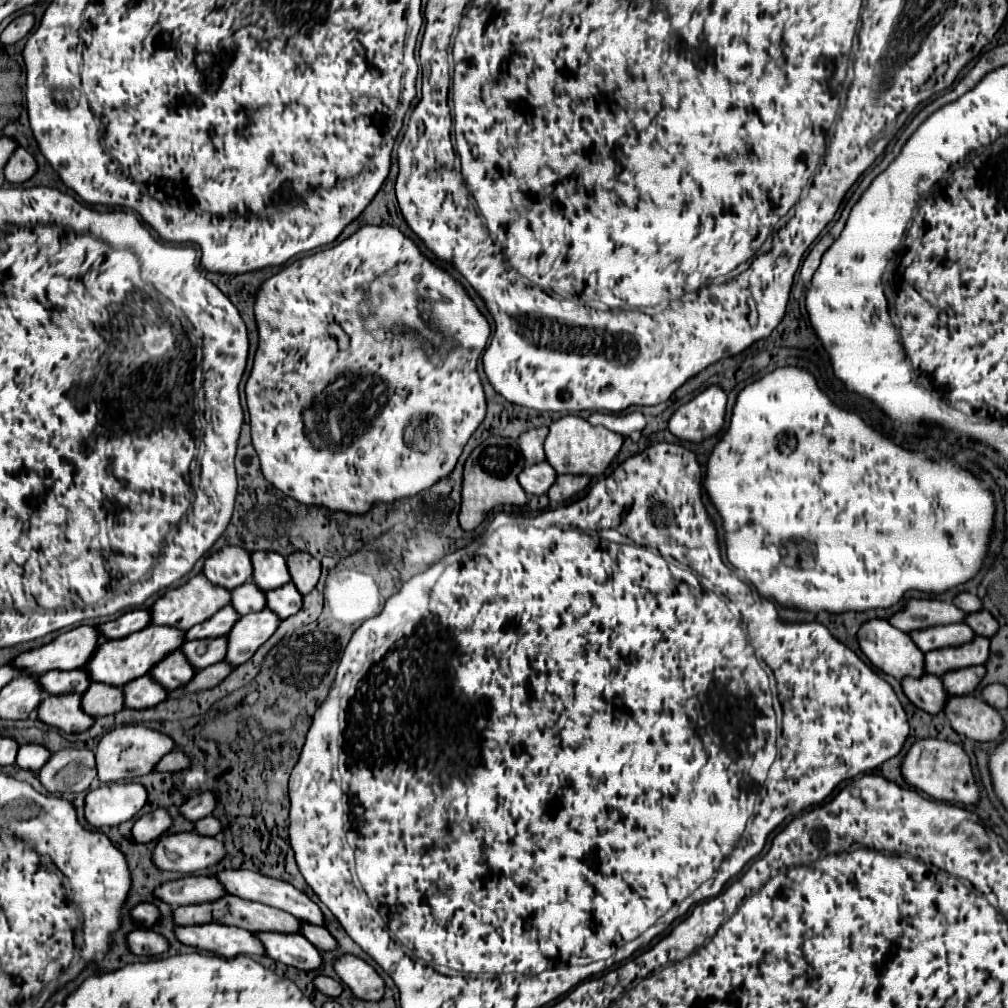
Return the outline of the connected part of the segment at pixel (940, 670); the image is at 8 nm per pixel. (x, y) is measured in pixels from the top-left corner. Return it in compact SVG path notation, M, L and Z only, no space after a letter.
M976 636L974 642L958 648L942 648L926 652L926 672L942 678L946 670L960 670L966 666L984 664L990 652L990 642L984 636Z

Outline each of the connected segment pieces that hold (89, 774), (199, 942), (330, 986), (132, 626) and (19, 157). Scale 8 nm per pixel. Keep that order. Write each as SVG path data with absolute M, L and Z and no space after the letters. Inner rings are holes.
M60 750L52 754L40 770L40 780L52 794L84 792L96 778L96 762L92 750ZM66 782L66 790L64 790Z
M178 926L176 936L182 944L232 958L238 954L260 954L264 956L264 948L260 946L260 940L256 934L238 930L234 926Z
M316 976L314 984L316 984L316 988L318 988L322 994L326 994L326 996L330 996L330 998L338 998L338 996L342 994L342 990L344 990L340 982L336 982L336 980L328 978L328 976Z
M132 610L132 612L122 614L118 620L100 624L98 628L102 630L106 638L114 640L114 638L124 638L132 632L144 630L146 626L150 626L150 610Z
M18 148L4 168L4 176L10 184L22 184L30 180L36 172L38 172L38 164L34 156L28 154L24 148Z

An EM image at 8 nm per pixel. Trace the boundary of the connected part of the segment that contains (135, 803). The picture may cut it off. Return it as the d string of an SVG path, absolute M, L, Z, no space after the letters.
M110 782L90 790L84 804L86 820L94 828L118 826L134 818L146 804L146 788L138 782Z

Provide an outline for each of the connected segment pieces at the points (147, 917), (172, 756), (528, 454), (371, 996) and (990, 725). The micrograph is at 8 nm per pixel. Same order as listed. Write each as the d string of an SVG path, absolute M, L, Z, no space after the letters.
M150 902L138 904L130 914L132 914L132 918L134 918L140 926L144 926L144 928L152 928L152 926L160 920L160 910L158 910L154 904L150 904Z
M174 750L170 754L166 754L158 764L156 764L156 770L158 772L180 772L180 770L186 770L190 766L190 758L180 752L180 750Z
M532 428L520 434L518 438L518 446L520 452L526 460L526 464L538 464L542 460L546 460L544 456L544 438L548 434L548 428Z
M344 954L342 958L338 958L336 962L336 972L342 978L342 982L354 992L354 996L358 996L360 1000L368 1000L368 1002L378 1002L384 998L384 980L378 976L378 972L366 964L364 960L352 956L352 954Z
M950 696L944 714L958 734L976 742L996 740L1004 732L998 710L976 696Z

